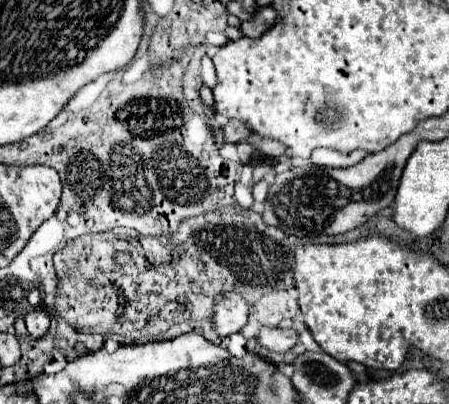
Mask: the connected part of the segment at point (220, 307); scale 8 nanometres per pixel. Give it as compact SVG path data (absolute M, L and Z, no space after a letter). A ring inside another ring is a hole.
M224 293L216 299L214 307L214 325L218 335L226 337L238 333L248 321L248 303L240 293Z

